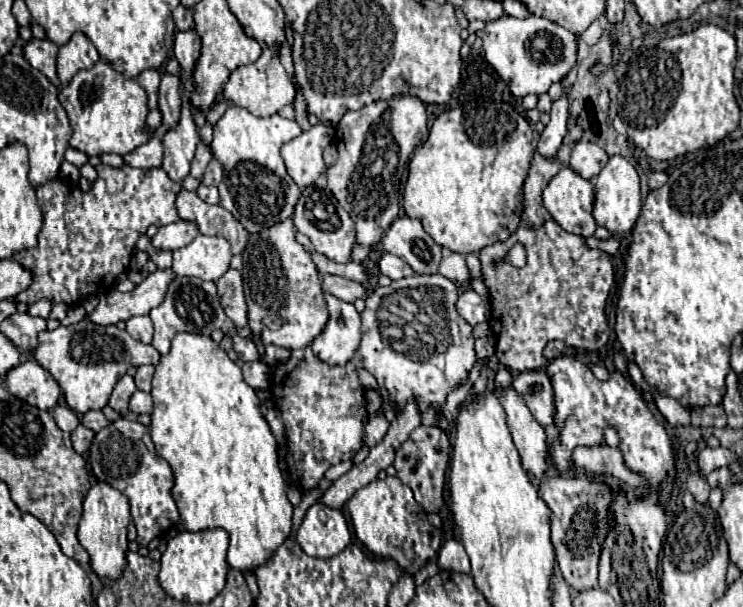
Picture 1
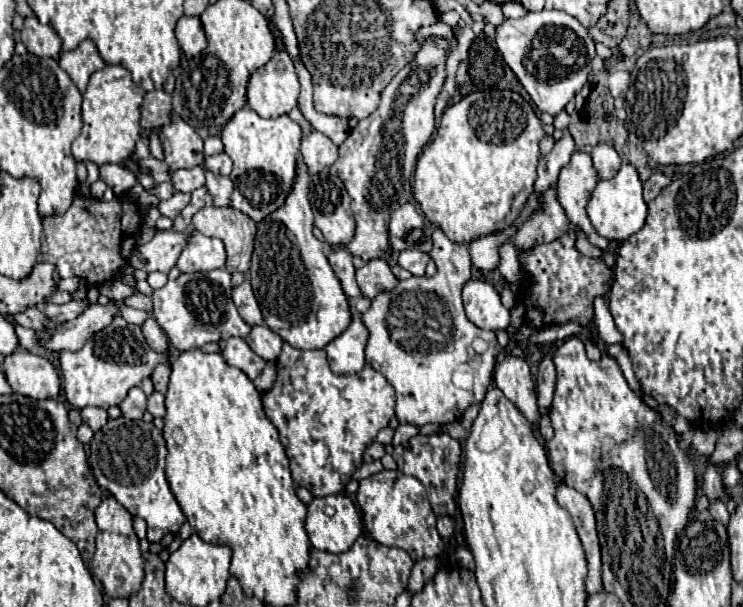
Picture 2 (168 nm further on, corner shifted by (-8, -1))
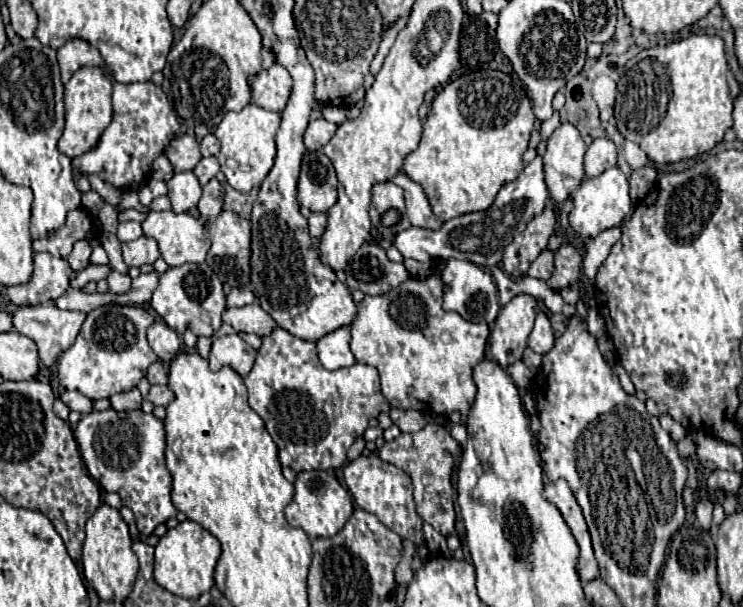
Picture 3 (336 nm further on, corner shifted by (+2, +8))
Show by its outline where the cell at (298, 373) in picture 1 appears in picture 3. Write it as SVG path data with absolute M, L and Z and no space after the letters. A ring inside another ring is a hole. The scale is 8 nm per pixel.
M281 327L261 337L255 365L251 373L243 377L243 383L249 391L249 405L265 421L269 435L277 443L282 467L293 467L295 471L343 467L347 461L347 449L369 427L369 419L377 417L381 411L389 411L389 401L381 393L379 373L375 367L355 363L345 369L327 371L319 363L315 343L303 341Z

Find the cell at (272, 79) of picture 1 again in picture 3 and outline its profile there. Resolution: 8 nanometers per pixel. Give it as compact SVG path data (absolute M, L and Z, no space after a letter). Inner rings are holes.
M273 63L269 71L261 71L259 75L251 77L249 83L253 91L253 101L259 107L269 111L279 111L279 113L285 109L293 85L293 79L285 67Z

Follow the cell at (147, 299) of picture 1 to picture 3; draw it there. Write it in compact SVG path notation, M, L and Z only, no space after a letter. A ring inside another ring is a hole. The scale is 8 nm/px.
M53 303L49 305L35 305L35 307L19 307L13 315L13 327L21 333L21 335L27 335L35 341L37 349L39 349L39 361L41 361L41 367L49 369L55 365L57 357L73 345L73 339L77 337L79 329L81 329L81 323L85 321L85 313L79 313L79 311L63 311L63 309L57 309Z

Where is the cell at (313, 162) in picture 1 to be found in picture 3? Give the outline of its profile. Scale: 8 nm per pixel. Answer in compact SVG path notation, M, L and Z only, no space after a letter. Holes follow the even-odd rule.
M315 119L309 123L307 131L305 131L305 147L309 151L317 151L321 147L325 147L325 143L329 143L329 139L335 135L337 125L325 119Z

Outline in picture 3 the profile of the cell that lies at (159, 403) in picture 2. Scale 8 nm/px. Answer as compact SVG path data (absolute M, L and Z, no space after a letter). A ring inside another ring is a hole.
M153 385L147 401L151 401L153 405L169 405L173 401L173 391L167 385Z

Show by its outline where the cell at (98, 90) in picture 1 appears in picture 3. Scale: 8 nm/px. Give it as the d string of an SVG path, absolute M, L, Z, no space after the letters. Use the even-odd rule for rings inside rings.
M83 67L69 79L65 85L65 131L59 139L59 151L63 155L73 159L97 145L101 131L105 131L109 119L113 119L113 105L109 99L111 89L111 73L107 67Z

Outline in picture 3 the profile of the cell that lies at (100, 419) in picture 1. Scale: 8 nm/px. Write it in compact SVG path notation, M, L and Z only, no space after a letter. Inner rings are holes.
M63 391L59 399L61 399L71 411L79 411L81 415L91 413L91 409L93 409L93 403L91 403L85 395L81 395L79 391Z

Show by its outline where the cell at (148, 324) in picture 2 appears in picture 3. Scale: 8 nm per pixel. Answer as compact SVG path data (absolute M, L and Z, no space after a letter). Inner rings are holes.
M155 321L147 329L147 339L157 357L165 363L169 363L181 351L181 337L177 339L177 333L167 325L163 325L161 321Z

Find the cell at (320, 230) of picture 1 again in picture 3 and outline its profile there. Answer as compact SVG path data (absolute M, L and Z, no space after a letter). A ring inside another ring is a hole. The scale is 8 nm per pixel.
M305 151L297 181L297 199L311 211L327 213L337 201L337 175L323 151Z

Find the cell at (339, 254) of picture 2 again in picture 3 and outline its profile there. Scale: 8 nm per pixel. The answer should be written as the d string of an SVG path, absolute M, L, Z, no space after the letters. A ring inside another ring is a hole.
M311 213L311 217L307 219L307 223L309 223L309 233L311 233L311 237L317 241L317 239L323 235L323 231L325 231L327 215L325 215L325 213Z

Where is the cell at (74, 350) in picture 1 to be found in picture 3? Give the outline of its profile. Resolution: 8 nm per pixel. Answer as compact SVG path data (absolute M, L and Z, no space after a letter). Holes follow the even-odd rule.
M109 303L87 313L75 343L57 361L61 385L65 389L75 389L93 401L137 387L137 383L147 375L149 365L157 361L157 355L145 337L151 323L155 323L155 315L141 305Z

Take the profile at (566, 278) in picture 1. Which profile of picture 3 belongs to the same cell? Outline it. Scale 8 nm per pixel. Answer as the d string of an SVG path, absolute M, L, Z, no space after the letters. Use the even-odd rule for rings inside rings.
M561 245L555 255L555 273L547 281L547 285L555 291L569 287L581 279L581 253L573 245Z

